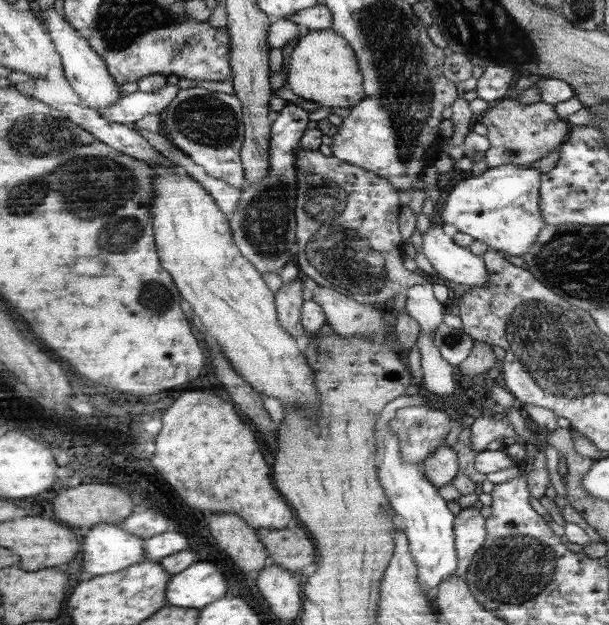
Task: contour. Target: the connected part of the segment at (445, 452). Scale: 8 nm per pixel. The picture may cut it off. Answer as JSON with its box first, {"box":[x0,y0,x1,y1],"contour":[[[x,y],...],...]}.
{"box":[421,444,459,487],"contour":[[[447,444],[428,455],[421,463],[421,471],[435,487],[444,487],[453,482],[459,473],[457,452]]]}

